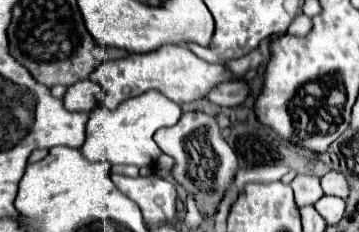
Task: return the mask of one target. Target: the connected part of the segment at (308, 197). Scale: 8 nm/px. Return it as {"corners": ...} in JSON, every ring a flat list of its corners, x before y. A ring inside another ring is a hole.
{"corners":[[310,174,296,176,290,182,290,186,294,190,294,200,296,200,296,206,298,208,308,206,308,204,314,204,324,194,322,188,320,188,320,178,318,176,310,176]]}

